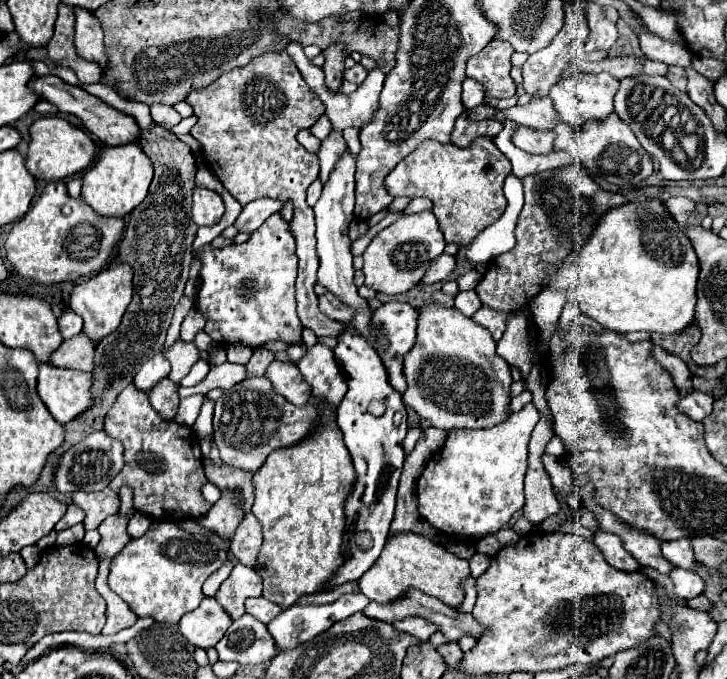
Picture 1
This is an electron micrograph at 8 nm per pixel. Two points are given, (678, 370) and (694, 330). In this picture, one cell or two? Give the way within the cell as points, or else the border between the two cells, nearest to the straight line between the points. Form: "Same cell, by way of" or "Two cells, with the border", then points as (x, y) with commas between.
Two cells, with the border (653, 344), (660, 345), (662, 349), (672, 353), (672, 355), (676, 355), (676, 357), (687, 363)

